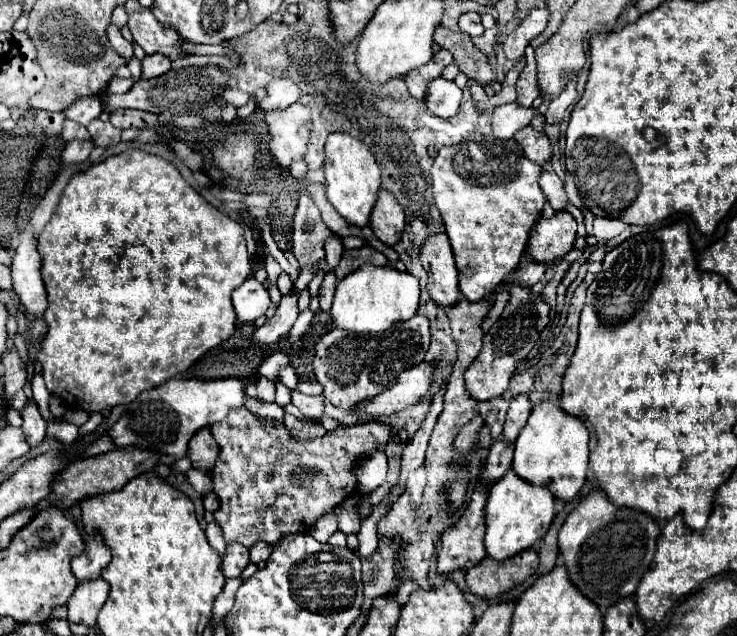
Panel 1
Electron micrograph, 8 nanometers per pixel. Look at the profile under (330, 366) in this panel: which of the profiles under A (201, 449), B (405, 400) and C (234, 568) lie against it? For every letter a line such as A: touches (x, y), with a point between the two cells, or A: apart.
A: apart
B: touches (391, 386)
C: apart

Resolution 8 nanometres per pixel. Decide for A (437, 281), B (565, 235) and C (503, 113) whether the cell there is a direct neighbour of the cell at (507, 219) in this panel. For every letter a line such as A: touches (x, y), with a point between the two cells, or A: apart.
A: touches (454, 261)
B: touches (529, 232)
C: touches (502, 139)

